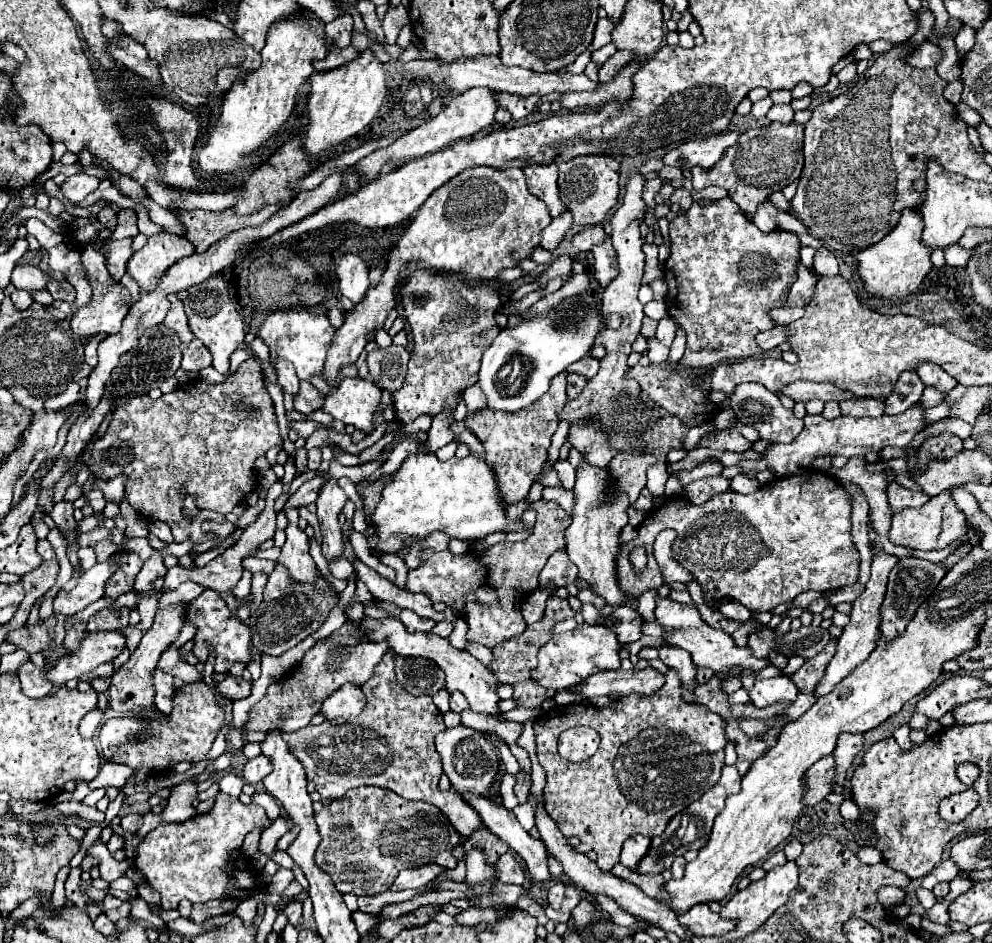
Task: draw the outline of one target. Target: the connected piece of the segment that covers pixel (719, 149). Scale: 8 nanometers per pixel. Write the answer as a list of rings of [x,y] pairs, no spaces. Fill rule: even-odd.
[[[731,131],[731,133],[709,135],[703,139],[683,143],[677,149],[671,149],[663,157],[663,163],[679,167],[683,171],[689,171],[693,167],[705,167],[705,169],[713,167],[719,161],[719,157],[723,155],[723,151],[737,141],[737,137],[739,137],[739,133]]]

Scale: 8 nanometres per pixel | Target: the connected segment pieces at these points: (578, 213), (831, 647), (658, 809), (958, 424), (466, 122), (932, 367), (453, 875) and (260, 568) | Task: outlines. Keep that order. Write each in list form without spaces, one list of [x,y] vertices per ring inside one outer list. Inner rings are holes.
[[[579,155],[569,161],[555,159],[555,163],[559,167],[559,197],[573,215],[573,223],[581,227],[601,223],[607,211],[617,205],[619,163],[609,155]]]
[[[831,639],[831,643],[827,643],[827,647],[815,659],[807,659],[803,663],[803,667],[799,667],[791,675],[791,681],[797,685],[797,689],[801,693],[813,693],[815,691],[815,687],[819,685],[819,679],[823,677],[825,667],[829,665],[829,661],[835,655],[835,647],[837,647],[837,639]]]
[[[653,667],[641,671],[639,669],[599,671],[599,675],[591,675],[591,679],[583,683],[583,687],[569,687],[567,691],[573,695],[581,695],[585,699],[595,695],[613,695],[613,693],[621,697],[619,701],[615,701],[611,707],[605,709],[597,709],[585,703],[567,705],[567,707],[555,705],[551,711],[541,713],[533,725],[535,741],[537,741],[537,757],[547,773],[547,785],[543,789],[547,813],[559,823],[559,829],[563,831],[565,837],[579,837],[583,843],[591,845],[591,849],[597,853],[597,865],[601,871],[611,871],[611,867],[619,861],[619,851],[627,837],[635,833],[661,835],[673,815],[683,811],[689,803],[699,799],[709,787],[713,787],[723,767],[727,723],[723,717],[719,717],[713,711],[707,711],[707,707],[699,703],[685,703],[681,695],[679,677],[671,669],[665,673],[665,679],[663,673],[659,673]],[[577,725],[593,727],[601,735],[601,745],[597,753],[585,763],[571,763],[559,757],[557,753],[559,733]]]
[[[944,418],[917,433],[907,447],[909,447],[909,449],[919,449],[925,442],[925,439],[942,432],[950,432],[964,440],[971,437],[972,426],[960,419]]]
[[[473,87],[471,91],[465,91],[461,95],[453,95],[451,103],[443,107],[443,111],[437,117],[429,117],[429,121],[421,123],[419,127],[415,127],[411,133],[407,133],[405,137],[397,139],[393,145],[385,147],[385,149],[377,149],[371,155],[363,157],[357,165],[355,171],[363,175],[363,183],[369,183],[373,179],[377,179],[381,175],[381,171],[385,169],[385,165],[391,159],[401,159],[401,157],[423,157],[427,153],[435,153],[437,149],[449,147],[451,143],[459,141],[459,139],[467,139],[473,137],[475,133],[479,133],[481,129],[489,127],[493,123],[493,117],[499,109],[499,103],[495,101],[495,93],[487,87]]]
[[[931,361],[921,363],[921,365],[915,369],[915,373],[923,379],[925,385],[937,385],[943,393],[951,391],[951,389],[957,385],[957,381],[955,381],[951,375],[947,375],[947,371],[943,371],[937,363],[931,363]]]
[[[459,863],[455,869],[447,869],[443,875],[439,875],[435,881],[443,881],[443,879],[453,879],[453,881],[461,881],[465,877],[465,865]]]
[[[247,557],[243,559],[243,569],[251,571],[251,573],[267,573],[273,569],[273,561],[263,561],[263,559],[257,559],[257,557]]]

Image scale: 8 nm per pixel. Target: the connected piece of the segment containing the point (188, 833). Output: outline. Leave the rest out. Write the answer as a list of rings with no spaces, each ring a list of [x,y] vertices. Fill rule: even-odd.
[[[219,793],[209,813],[195,815],[185,823],[163,823],[149,831],[139,843],[133,867],[143,873],[143,881],[161,895],[163,909],[177,909],[181,899],[207,903],[213,899],[245,901],[263,891],[261,871],[243,853],[243,839],[253,829],[267,829],[271,819],[259,805],[243,805],[239,799]]]

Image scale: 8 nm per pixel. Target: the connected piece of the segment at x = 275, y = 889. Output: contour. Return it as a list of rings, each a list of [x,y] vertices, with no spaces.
[[[281,867],[279,871],[272,877],[272,881],[267,887],[267,894],[271,893],[281,895],[293,879],[293,871]]]

